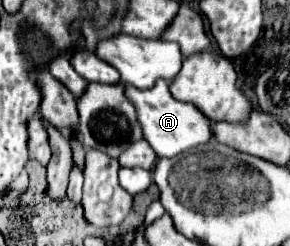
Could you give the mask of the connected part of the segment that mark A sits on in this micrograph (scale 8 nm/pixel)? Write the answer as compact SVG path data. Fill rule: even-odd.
M156 81L156 85L146 91L126 85L126 93L128 93L128 99L134 101L138 109L138 119L144 129L144 137L152 145L152 149L156 149L158 157L174 157L182 151L208 143L214 137L212 121L196 105L174 99L166 81Z

